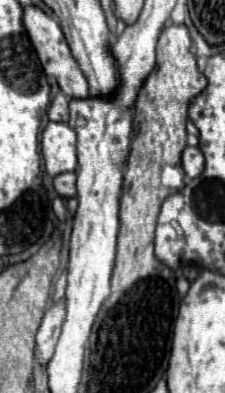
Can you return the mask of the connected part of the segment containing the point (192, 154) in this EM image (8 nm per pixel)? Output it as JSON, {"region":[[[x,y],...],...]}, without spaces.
{"region":[[[186,146],[182,152],[182,168],[188,178],[196,178],[204,170],[204,154],[198,146]]]}

